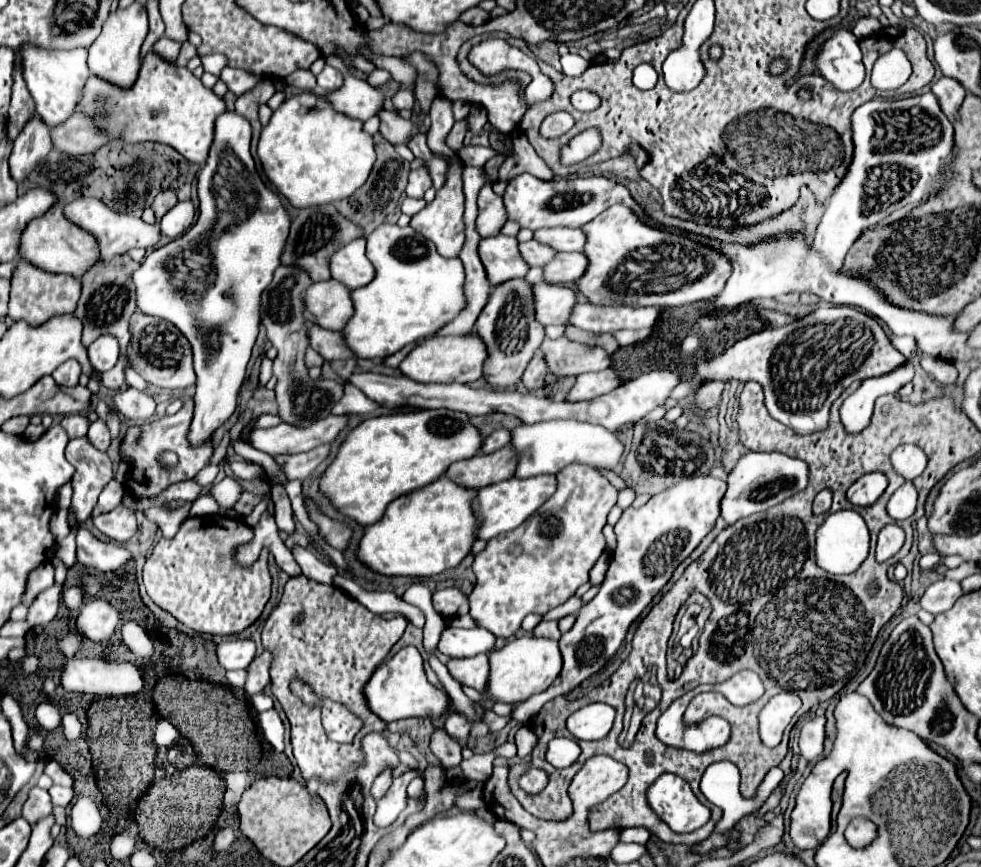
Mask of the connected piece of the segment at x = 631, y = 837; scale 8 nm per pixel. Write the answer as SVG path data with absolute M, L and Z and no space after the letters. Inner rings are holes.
M626 828L622 830L622 842L638 842L646 844L650 840L650 832L644 828Z

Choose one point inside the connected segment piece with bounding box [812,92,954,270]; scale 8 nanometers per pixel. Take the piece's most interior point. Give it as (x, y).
(912, 135)

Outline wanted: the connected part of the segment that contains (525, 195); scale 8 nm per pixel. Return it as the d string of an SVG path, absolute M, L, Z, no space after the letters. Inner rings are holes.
M520 174L508 182L508 188L504 192L504 204L506 204L508 218L518 222L522 228L530 228L530 230L554 228L554 226L580 228L618 202L630 206L636 214L646 214L646 210L632 198L630 190L624 184L618 184L604 176L540 180L532 174Z

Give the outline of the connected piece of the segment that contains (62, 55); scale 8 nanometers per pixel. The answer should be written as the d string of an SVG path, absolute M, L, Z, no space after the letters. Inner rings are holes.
M24 46L20 50L22 54L22 70L24 80L28 84L28 90L36 102L38 116L46 122L48 128L60 126L60 122L66 122L70 114L76 112L78 102L82 100L82 90L86 86L86 80L90 78L90 70L86 66L86 48L76 50L42 50L34 46Z

